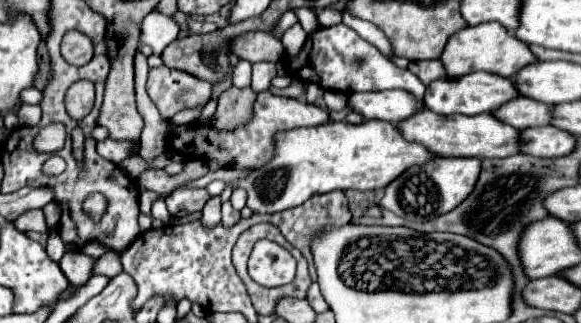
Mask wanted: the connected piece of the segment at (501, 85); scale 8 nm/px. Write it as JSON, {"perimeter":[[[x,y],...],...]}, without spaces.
{"perimeter":[[[472,72],[472,74],[462,76],[462,78],[434,80],[432,84],[426,86],[424,104],[428,110],[432,110],[436,114],[444,114],[444,116],[448,116],[448,114],[474,116],[474,114],[490,112],[490,110],[498,108],[500,104],[504,104],[516,96],[520,96],[520,94],[510,78],[502,78],[502,76],[490,74],[490,72]]]}

